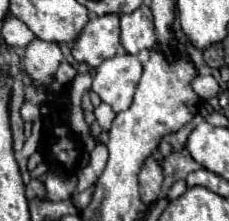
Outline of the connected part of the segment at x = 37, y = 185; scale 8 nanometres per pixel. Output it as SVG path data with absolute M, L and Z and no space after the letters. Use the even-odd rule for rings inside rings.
M32 179L28 185L26 185L26 197L28 199L34 199L34 197L44 197L44 183L40 179Z

